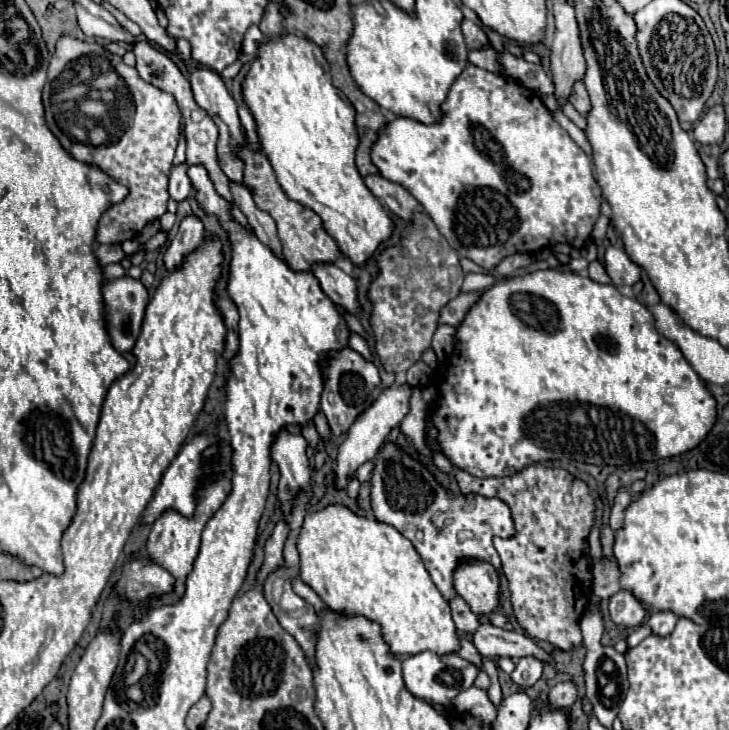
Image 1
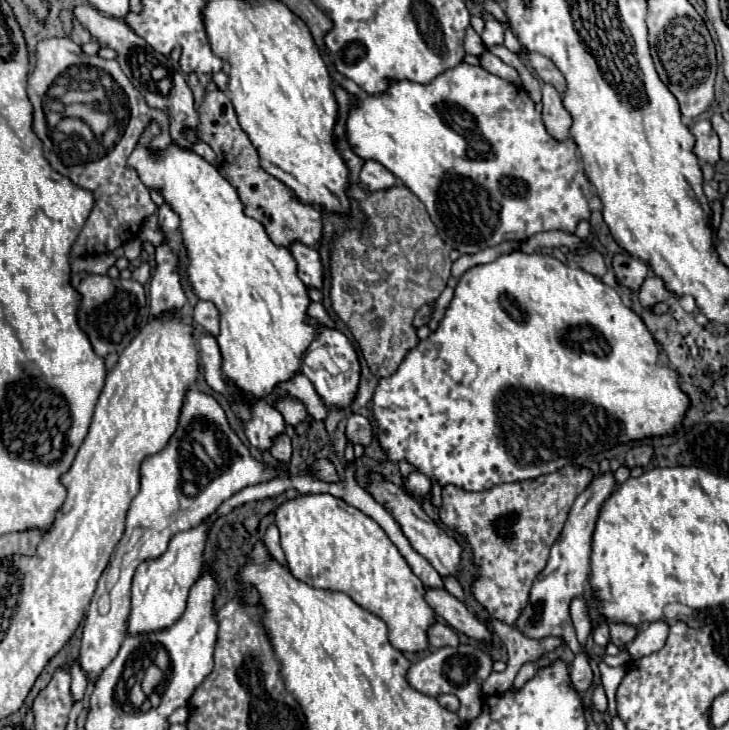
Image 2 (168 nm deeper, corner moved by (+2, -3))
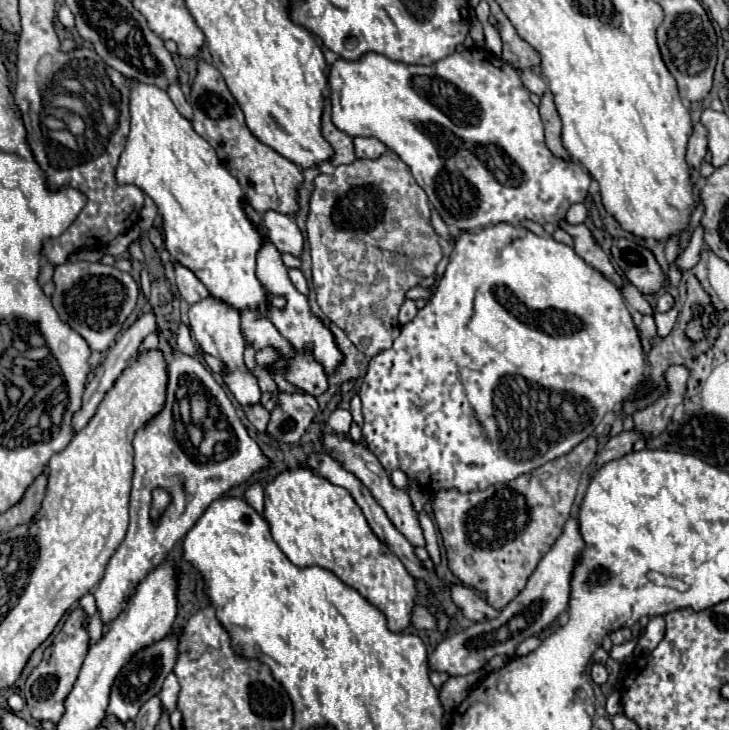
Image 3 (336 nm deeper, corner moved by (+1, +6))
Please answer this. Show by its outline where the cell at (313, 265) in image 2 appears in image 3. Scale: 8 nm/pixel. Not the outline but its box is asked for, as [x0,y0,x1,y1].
[262,210,302,256]

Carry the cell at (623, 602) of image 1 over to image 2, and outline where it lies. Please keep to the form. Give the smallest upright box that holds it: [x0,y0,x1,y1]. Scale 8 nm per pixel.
[611,623,637,649]

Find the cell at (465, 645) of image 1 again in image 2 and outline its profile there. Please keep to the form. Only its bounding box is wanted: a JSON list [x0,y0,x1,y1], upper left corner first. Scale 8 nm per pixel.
[429,621,459,647]

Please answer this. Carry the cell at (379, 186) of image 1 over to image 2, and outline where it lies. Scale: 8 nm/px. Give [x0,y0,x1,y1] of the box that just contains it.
[359,161,397,191]

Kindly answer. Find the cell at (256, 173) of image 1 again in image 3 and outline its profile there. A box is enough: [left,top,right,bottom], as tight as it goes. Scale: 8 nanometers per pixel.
[188,58,302,214]

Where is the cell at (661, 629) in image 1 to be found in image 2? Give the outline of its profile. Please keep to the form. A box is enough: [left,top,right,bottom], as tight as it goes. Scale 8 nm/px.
[627,621,669,659]

